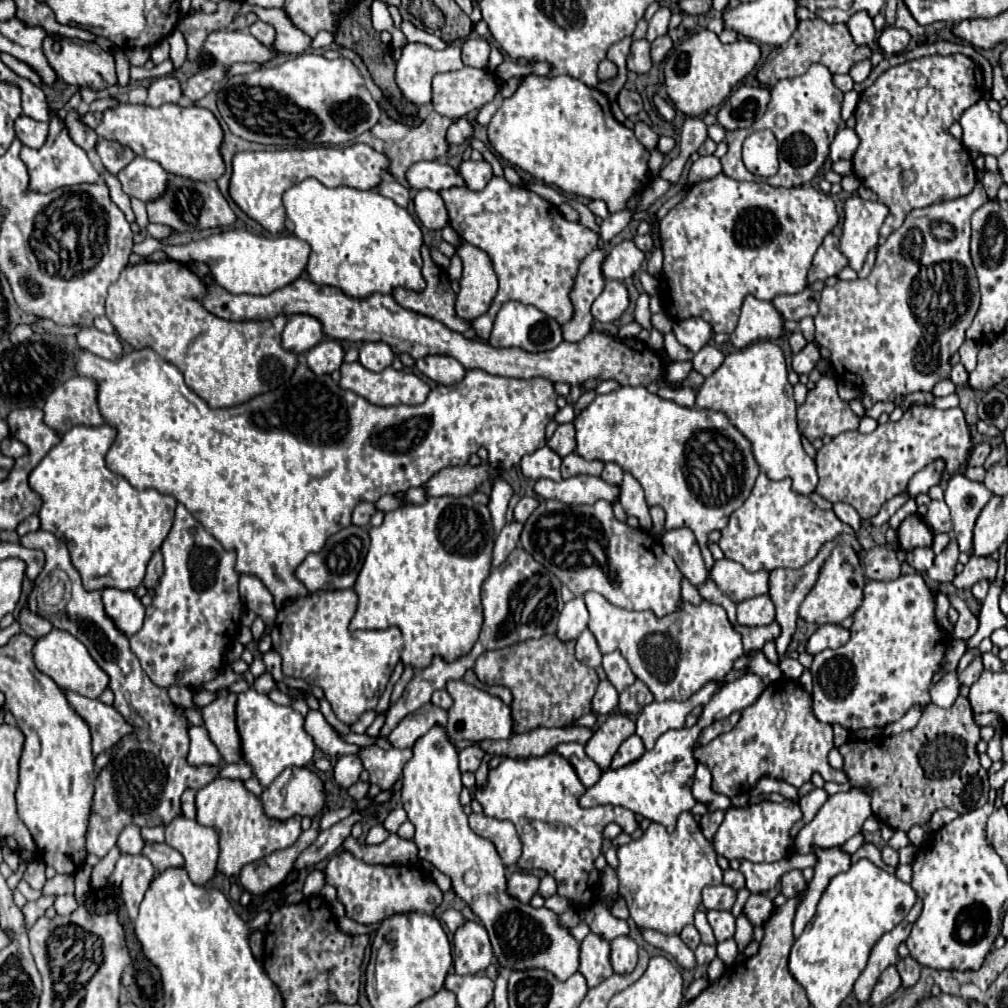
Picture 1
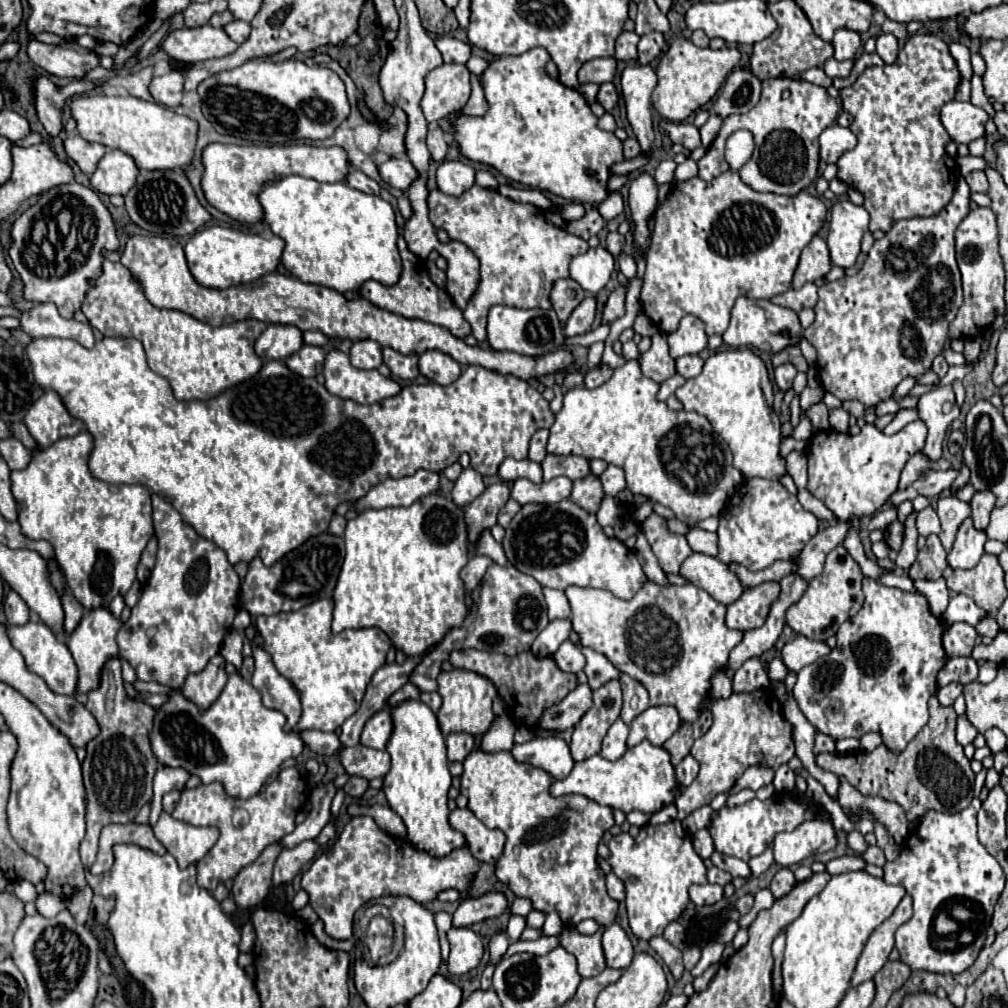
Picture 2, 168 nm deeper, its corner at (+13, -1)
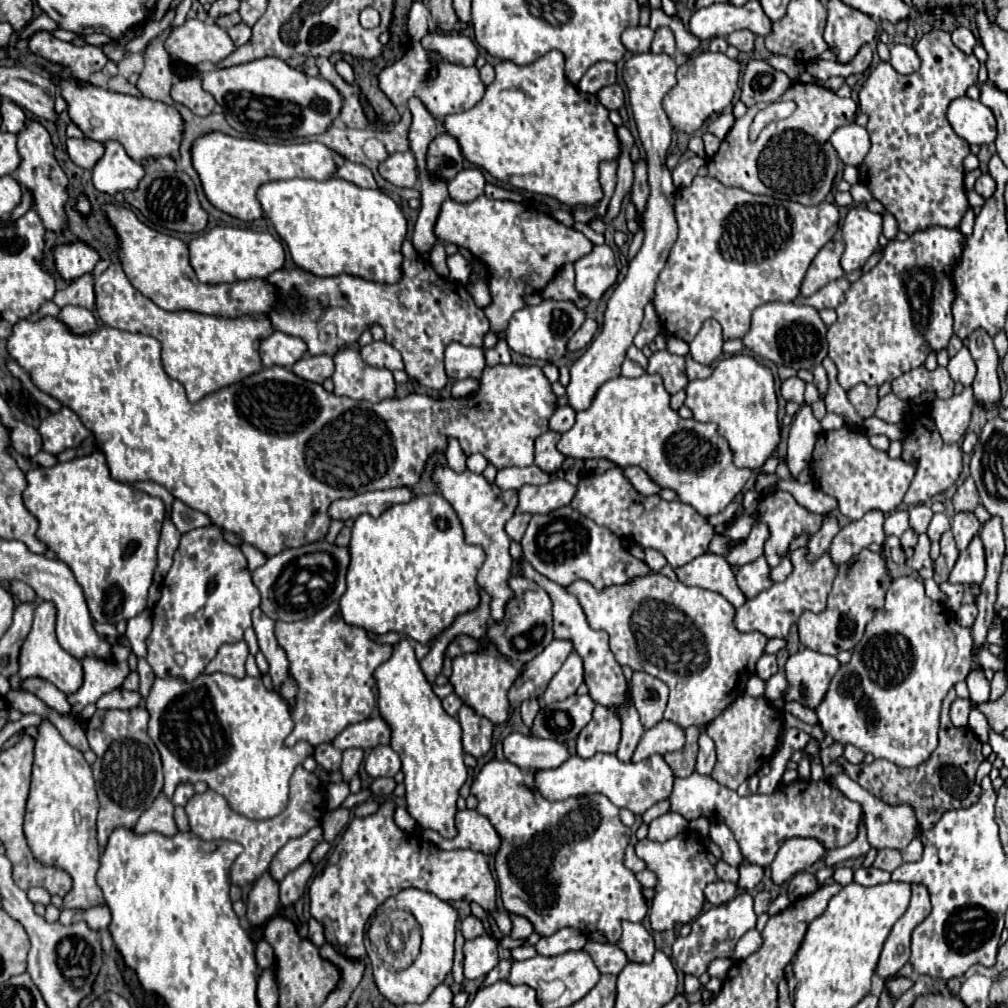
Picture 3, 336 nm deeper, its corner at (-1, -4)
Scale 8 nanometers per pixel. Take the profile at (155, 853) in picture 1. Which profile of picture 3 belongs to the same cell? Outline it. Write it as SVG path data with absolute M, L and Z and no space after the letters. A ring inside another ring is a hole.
M160 794L154 804L140 816L138 824L134 826L134 832L160 832L164 836L174 836L178 828L174 824L172 812L174 804L164 794Z

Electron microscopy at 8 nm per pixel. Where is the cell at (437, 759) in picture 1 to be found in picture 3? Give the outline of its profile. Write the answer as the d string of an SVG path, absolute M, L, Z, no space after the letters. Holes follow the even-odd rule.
M404 636L388 662L374 672L378 684L378 706L382 718L392 728L390 746L402 760L406 806L410 816L422 826L440 832L444 838L456 836L454 816L458 812L458 790L466 782L466 764L462 750L462 732L456 718L448 716L440 704L440 698L426 682L418 660L414 656L412 642Z

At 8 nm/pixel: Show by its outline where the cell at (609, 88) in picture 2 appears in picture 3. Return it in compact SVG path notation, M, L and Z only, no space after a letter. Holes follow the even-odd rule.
M612 84L612 86L606 86L598 92L598 100L608 110L620 110L624 106L624 92L618 84Z

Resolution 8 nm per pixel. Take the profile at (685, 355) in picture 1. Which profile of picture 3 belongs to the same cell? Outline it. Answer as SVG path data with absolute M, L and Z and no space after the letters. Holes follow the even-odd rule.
M668 350L654 352L650 356L646 372L648 374L660 374L664 378L664 386L670 394L676 394L678 390L686 388L686 384L688 384L688 378L684 372L684 356L670 354Z

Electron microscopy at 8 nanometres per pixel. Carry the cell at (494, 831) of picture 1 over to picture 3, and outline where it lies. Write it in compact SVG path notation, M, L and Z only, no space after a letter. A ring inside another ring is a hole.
M462 810L456 814L456 828L458 836L452 840L442 838L434 830L424 830L422 838L436 844L442 850L454 850L454 848L470 848L482 854L496 854L500 850L502 838L496 832L496 828L490 824L490 820L476 810Z

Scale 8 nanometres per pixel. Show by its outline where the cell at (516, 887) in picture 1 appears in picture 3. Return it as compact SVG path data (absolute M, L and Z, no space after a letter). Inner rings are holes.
M470 914L470 916L466 916L466 918L462 920L460 930L462 930L462 934L464 934L466 940L472 940L472 938L484 934L484 924L482 924L482 920L478 920L476 916Z

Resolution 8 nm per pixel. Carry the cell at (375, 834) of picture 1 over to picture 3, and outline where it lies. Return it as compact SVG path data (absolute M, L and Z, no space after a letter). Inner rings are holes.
M382 802L380 810L372 816L366 818L354 818L348 828L344 830L340 842L336 844L334 852L328 858L326 868L312 880L310 884L310 914L324 926L326 940L342 954L348 958L364 960L366 958L366 948L364 948L364 926L372 912L390 896L396 896L404 888L418 888L424 892L432 892L444 902L452 900L466 900L466 902L476 902L480 904L492 918L496 920L500 932L504 936L510 936L512 922L508 914L500 914L496 908L496 882L492 878L488 860L482 852L472 852L472 850L440 850L432 842L422 840L416 836L410 840L408 834L404 834L396 824L394 824L394 804L392 802Z

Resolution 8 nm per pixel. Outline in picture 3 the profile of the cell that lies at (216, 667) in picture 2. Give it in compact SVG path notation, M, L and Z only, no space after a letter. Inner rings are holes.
M236 642L236 644L224 644L216 658L204 668L204 674L230 674L234 678L244 678L246 670L244 670L244 662L248 658L248 646L246 642Z

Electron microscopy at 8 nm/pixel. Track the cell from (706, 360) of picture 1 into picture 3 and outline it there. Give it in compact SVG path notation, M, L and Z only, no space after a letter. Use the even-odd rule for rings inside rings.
M690 356L686 358L686 376L688 376L688 380L700 380L700 378L708 378L710 374L712 374L712 368L710 368L710 366L698 364L698 362L694 362Z

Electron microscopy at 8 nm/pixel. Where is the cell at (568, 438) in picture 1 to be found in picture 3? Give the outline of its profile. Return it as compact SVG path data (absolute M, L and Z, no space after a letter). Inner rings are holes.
M552 430L536 438L536 458L534 458L534 464L538 468L542 468L544 472L548 472L548 474L554 474L562 466L562 462L566 458L556 448L558 440L560 440L560 434L552 432Z

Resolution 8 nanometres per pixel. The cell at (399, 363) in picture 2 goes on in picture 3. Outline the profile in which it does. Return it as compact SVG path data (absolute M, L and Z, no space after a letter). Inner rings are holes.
M404 240L402 254L404 276L396 284L376 284L348 274L318 278L300 268L276 270L268 276L278 288L278 302L270 314L272 326L302 338L312 356L334 356L344 346L356 344L364 328L380 324L386 332L386 342L402 354L410 380L434 390L444 388L448 380L443 361L446 346L452 342L482 346L488 334L488 318L474 304L466 286L438 276L430 260L420 256L410 240Z

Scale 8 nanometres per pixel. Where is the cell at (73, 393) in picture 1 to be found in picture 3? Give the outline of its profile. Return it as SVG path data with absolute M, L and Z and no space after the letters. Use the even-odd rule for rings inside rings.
M66 406L42 420L38 432L42 436L42 450L50 454L58 454L66 448L78 448L92 434Z

